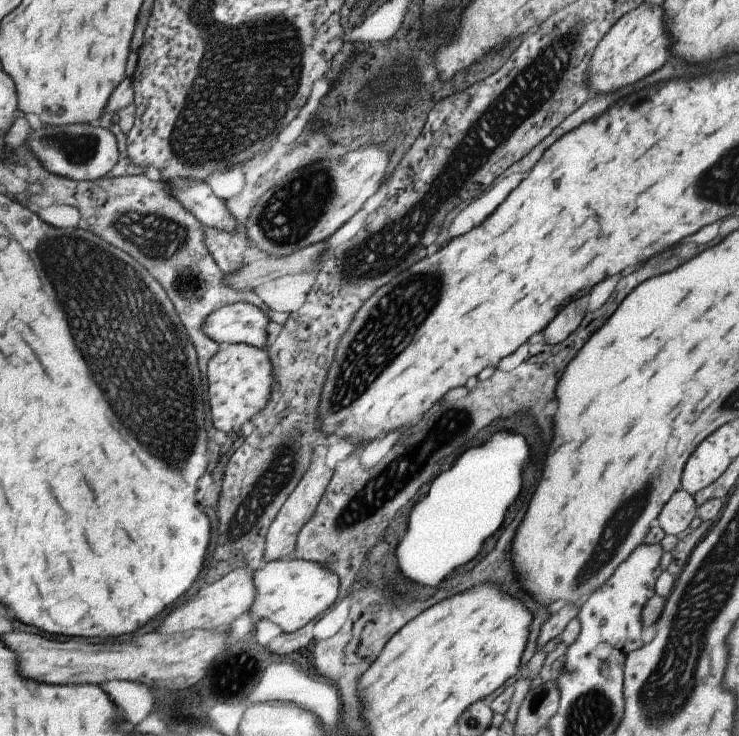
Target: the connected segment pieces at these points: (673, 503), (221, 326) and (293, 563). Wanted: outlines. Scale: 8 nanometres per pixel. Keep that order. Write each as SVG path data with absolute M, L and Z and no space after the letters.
M680 488L664 505L663 511L659 514L655 523L662 527L665 534L678 536L684 532L694 517L698 516L699 508L693 495Z
M240 301L225 305L205 318L201 329L206 336L222 346L246 343L266 347L266 326L271 322L266 313L255 304Z
M304 559L270 561L262 569L256 569L253 572L253 583L257 588L257 597L253 605L247 612L250 613L253 621L260 621L263 618L274 622L280 626L284 633L293 633L299 628L306 626L308 622L318 620L324 615L326 610L337 601L339 590L339 578L337 574L329 571L321 564L305 561Z

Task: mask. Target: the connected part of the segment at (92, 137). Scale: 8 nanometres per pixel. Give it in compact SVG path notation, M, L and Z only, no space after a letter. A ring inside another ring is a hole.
M98 123L42 125L31 130L31 138L26 137L25 145L31 148L32 154L45 169L73 181L93 181L106 176L119 157L116 137ZM44 130L53 132L45 138Z

